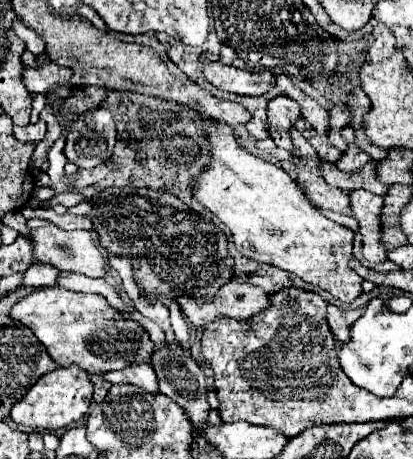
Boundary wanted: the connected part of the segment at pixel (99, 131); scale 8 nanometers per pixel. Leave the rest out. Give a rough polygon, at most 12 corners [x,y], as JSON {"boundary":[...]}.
{"boundary":[[108,109],[72,123],[64,155],[82,169],[110,159],[116,127]]}

